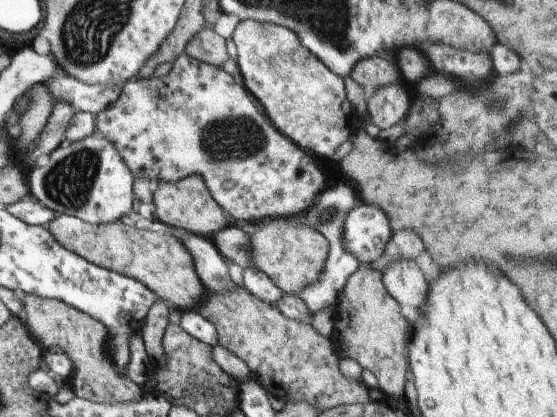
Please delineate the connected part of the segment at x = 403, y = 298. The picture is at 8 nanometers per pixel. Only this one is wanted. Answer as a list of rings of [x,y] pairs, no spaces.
[[[397,259],[382,273],[383,286],[387,293],[399,303],[403,309],[417,309],[425,301],[427,283],[423,273],[419,271],[413,259]]]

